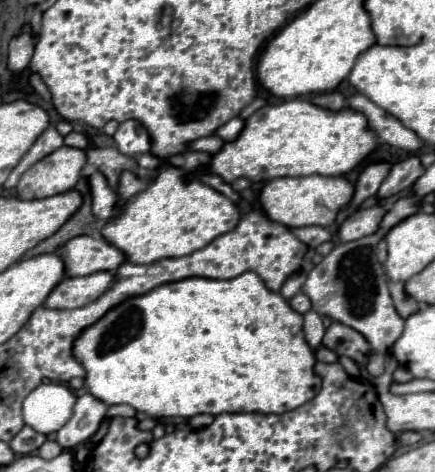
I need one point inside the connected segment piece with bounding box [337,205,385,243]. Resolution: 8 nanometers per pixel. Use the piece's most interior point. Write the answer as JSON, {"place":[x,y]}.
{"place":[360,223]}

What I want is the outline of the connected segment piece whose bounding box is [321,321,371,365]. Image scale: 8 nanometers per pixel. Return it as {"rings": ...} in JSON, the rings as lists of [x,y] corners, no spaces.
{"rings":[[[333,321],[333,323],[327,327],[325,337],[323,337],[321,343],[323,343],[327,349],[339,353],[339,355],[351,357],[353,361],[357,361],[357,363],[361,363],[361,365],[367,365],[367,353],[369,353],[371,347],[367,345],[365,337],[363,337],[359,331],[347,327],[347,325],[343,325],[343,323]]]}

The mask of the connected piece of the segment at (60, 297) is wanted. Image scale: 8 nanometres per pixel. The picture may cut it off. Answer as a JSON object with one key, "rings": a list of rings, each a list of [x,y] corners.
{"rings":[[[99,271],[85,277],[63,279],[47,297],[45,305],[49,309],[77,309],[93,303],[113,285],[113,273]]]}

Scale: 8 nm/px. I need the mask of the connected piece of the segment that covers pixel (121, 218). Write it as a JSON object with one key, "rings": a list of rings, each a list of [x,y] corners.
{"rings":[[[161,165],[157,177],[145,191],[103,227],[103,237],[127,253],[127,259],[137,265],[147,265],[165,257],[183,257],[209,245],[215,237],[235,229],[239,223],[237,205],[223,193],[205,185],[199,179],[187,181],[187,171],[175,165]]]}

